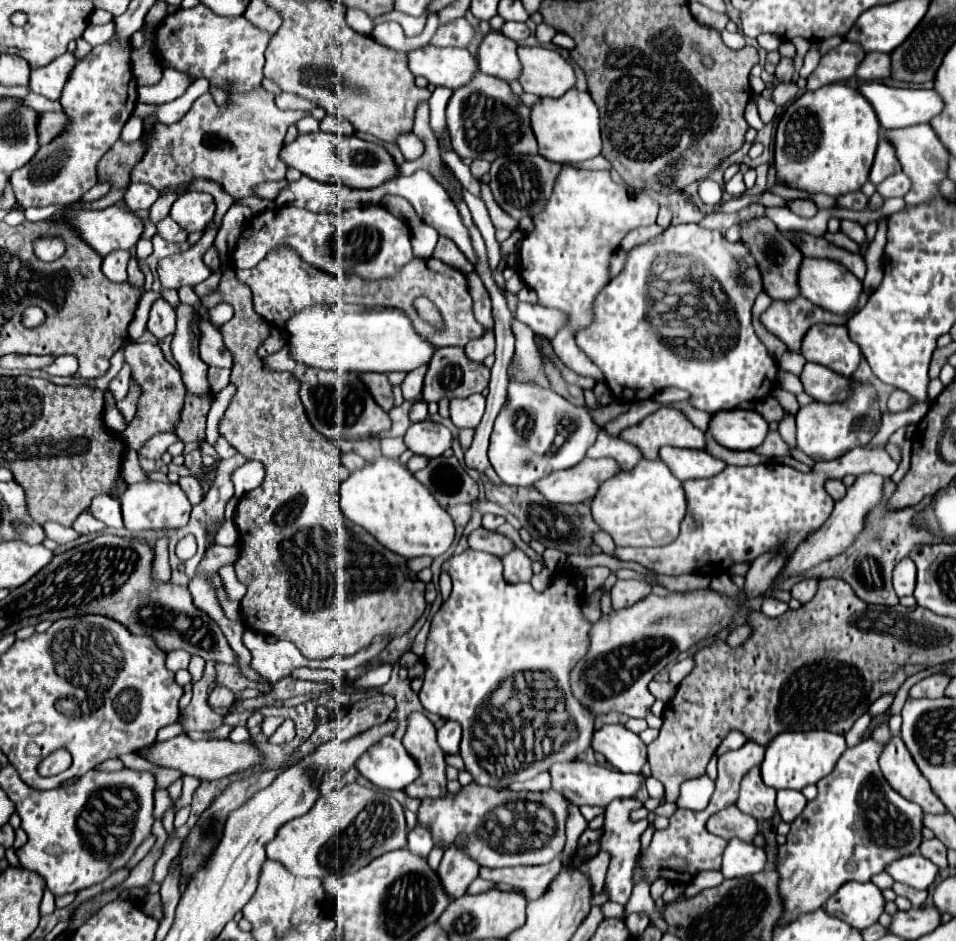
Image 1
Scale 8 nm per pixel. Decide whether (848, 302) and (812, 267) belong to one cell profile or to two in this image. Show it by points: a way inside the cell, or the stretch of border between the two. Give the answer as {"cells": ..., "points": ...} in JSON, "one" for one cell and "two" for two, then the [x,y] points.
{"cells":"one","points":[[828,287]]}

